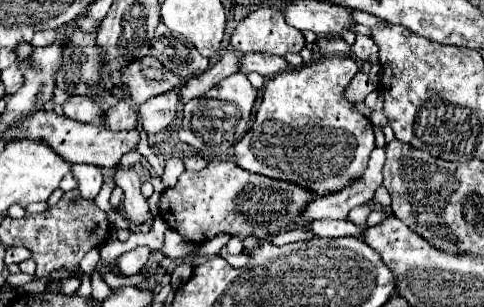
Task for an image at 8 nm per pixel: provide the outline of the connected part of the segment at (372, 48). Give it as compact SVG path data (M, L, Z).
M355 33L355 39L357 39L357 57L361 61L367 61L371 55L377 55L379 47L375 45L375 41L371 37L365 37L365 35Z

